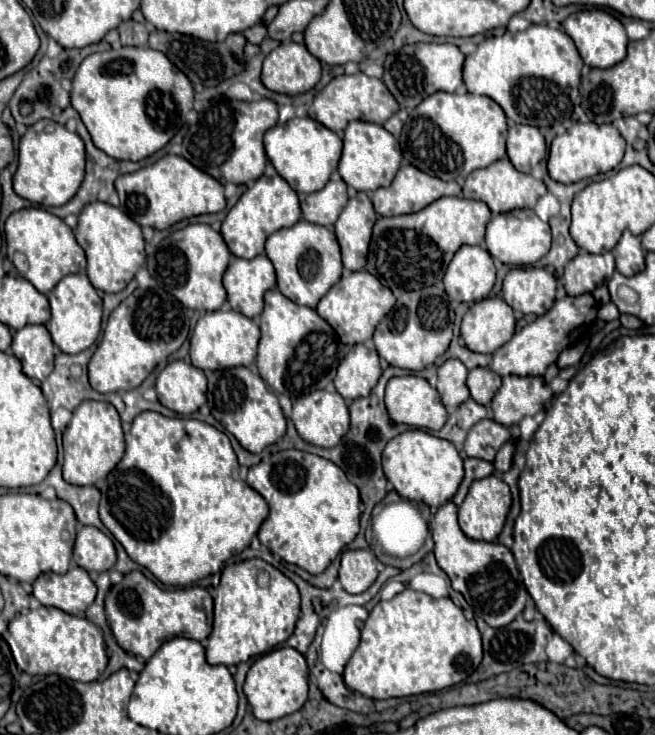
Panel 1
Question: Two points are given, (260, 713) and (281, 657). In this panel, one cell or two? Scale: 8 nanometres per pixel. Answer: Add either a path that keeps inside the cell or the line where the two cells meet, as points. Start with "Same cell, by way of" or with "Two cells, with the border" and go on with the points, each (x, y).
Same cell, by way of (271, 713), (275, 686), (276, 661)

